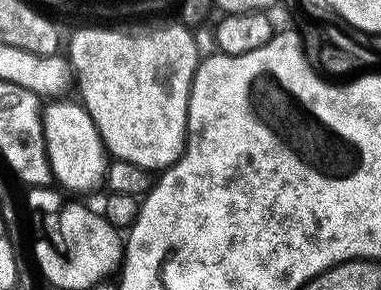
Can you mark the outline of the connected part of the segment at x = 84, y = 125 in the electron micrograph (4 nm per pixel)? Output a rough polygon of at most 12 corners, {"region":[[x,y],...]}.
{"region":[[50,100],[50,172],[66,190],[102,186],[108,151],[85,106]]}

